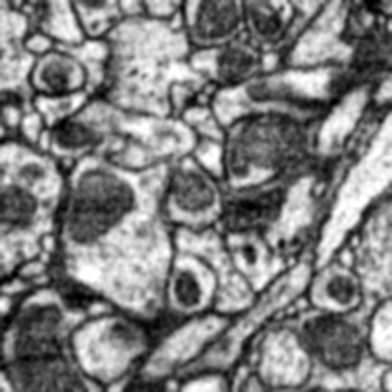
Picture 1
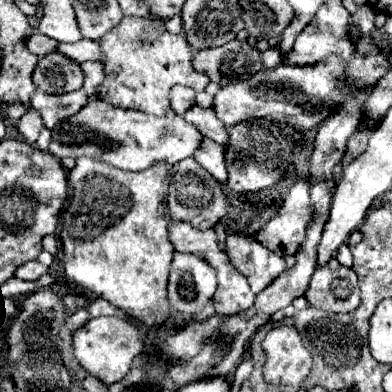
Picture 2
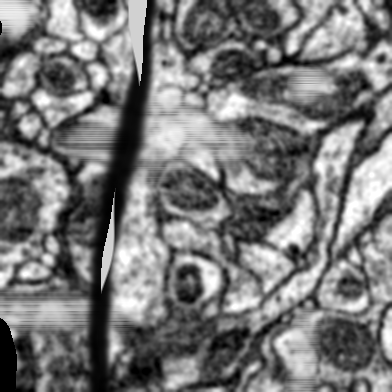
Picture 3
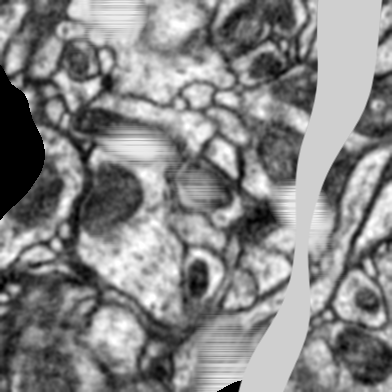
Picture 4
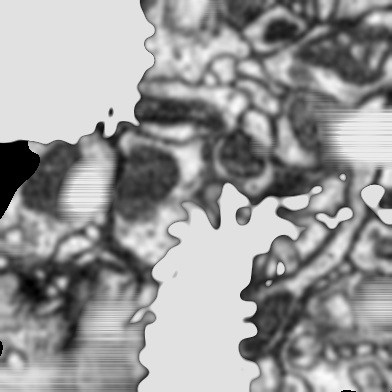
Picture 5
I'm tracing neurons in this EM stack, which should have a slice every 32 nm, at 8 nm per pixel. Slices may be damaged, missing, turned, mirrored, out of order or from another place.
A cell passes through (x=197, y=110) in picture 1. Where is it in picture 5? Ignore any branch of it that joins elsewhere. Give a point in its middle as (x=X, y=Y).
(x=262, y=98)

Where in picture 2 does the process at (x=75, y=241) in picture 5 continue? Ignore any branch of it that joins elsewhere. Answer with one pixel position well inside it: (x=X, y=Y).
(x=31, y=271)

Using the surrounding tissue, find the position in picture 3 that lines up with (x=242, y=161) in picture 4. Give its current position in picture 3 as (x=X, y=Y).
(x=222, y=162)

